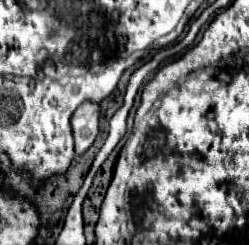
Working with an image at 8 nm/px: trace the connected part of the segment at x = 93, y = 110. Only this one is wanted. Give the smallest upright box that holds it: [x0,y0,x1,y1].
[72,102,100,154]

